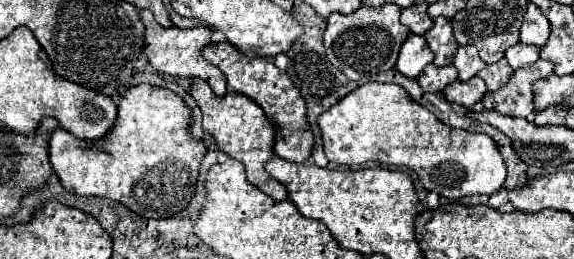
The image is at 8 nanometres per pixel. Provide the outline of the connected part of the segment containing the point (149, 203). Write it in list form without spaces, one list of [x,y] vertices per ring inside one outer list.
[[[141,83],[121,97],[115,127],[105,139],[89,143],[61,127],[53,131],[49,141],[51,165],[61,185],[71,193],[119,201],[147,219],[173,217],[187,207],[205,171],[217,163],[219,155],[213,139],[201,141],[191,135],[191,123],[193,111],[179,95],[165,87]]]

